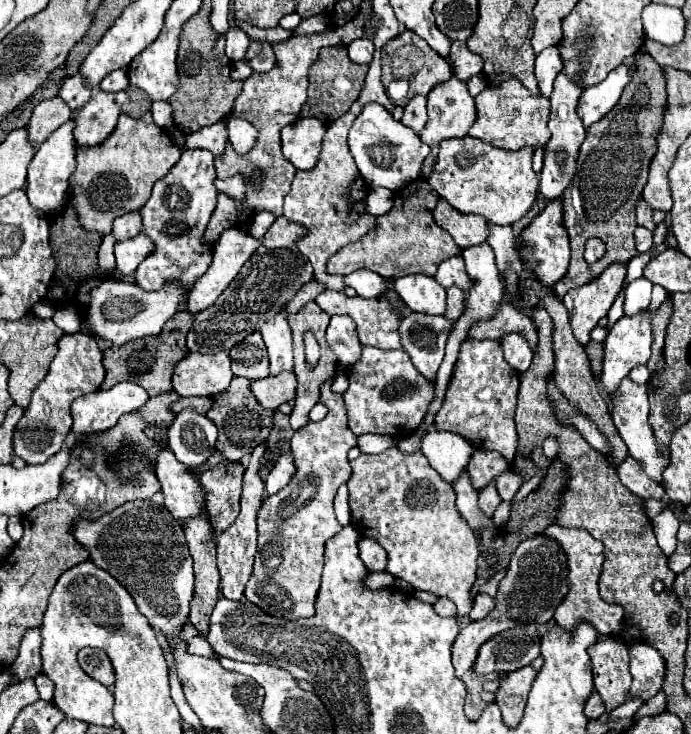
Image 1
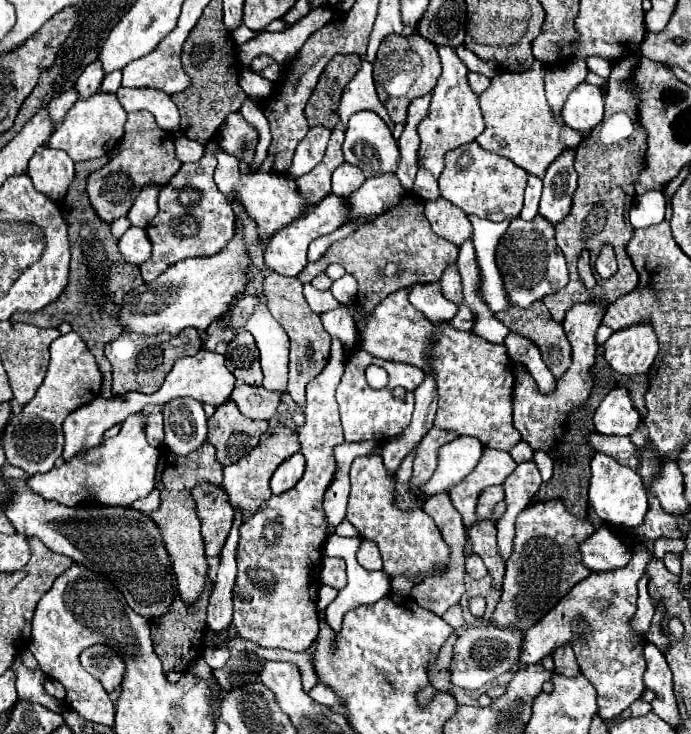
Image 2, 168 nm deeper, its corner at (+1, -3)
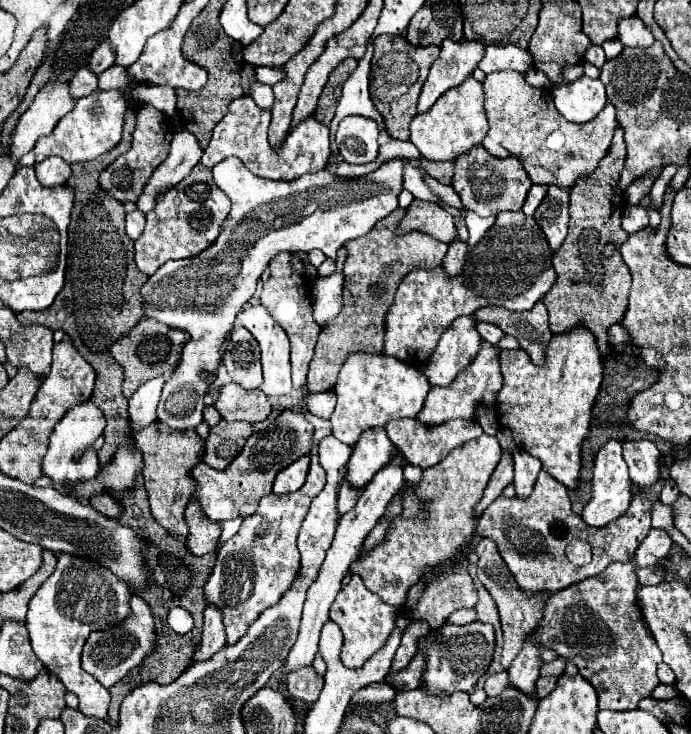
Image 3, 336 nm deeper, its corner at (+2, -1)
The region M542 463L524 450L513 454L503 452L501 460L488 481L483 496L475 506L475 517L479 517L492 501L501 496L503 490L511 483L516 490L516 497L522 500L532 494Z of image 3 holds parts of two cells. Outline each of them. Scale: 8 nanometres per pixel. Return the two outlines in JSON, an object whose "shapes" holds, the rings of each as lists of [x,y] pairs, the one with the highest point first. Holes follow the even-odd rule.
{"shapes":[[[[524,450],[514,451],[513,454],[514,461],[514,476],[512,486],[516,490],[516,497],[522,500],[532,494],[532,489],[534,489],[535,481],[538,479],[538,474],[542,471],[542,463],[531,456]]],[[[503,452],[496,470],[486,485],[481,500],[475,506],[475,517],[479,517],[482,511],[486,510],[492,501],[499,498],[503,490],[513,482],[514,466],[512,454]]]]}

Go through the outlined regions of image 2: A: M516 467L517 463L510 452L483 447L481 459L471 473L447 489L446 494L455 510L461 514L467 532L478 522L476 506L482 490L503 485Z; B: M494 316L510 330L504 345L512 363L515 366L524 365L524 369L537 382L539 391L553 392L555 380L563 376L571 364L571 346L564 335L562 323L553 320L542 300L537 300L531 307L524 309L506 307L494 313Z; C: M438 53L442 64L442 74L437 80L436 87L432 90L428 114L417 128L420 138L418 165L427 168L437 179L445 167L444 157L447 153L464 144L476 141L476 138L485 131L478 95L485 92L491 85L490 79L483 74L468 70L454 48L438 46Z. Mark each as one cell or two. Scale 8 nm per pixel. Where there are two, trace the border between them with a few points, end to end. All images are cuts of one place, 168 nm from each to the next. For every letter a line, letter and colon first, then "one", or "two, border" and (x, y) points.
A: one
B: two, border (510, 332), (512, 331), (529, 339), (535, 345), (539, 350), (543, 363), (555, 379)
C: two, border (469, 70), (467, 73), (467, 83), (478, 94)

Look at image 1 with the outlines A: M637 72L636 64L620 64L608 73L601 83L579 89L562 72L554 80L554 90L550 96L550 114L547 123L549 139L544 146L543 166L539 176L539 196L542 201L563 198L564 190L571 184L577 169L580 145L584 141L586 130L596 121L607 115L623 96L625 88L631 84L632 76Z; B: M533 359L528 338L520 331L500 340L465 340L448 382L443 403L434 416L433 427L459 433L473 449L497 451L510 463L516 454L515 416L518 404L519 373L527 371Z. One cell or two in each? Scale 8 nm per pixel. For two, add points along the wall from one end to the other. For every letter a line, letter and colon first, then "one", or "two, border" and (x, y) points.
A: two, border (583, 90), (575, 110), (586, 128)
B: two, border (499, 340), (503, 357), (519, 372)

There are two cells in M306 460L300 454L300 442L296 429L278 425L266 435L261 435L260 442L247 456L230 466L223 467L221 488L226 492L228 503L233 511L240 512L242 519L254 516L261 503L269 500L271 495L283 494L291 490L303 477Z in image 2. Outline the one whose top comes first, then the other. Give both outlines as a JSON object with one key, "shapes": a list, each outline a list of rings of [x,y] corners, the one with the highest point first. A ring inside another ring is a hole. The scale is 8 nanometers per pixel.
{"shapes":[[[[280,424],[266,435],[261,435],[260,442],[247,453],[247,456],[243,456],[230,466],[223,467],[223,480],[220,486],[226,492],[233,511],[240,512],[242,519],[254,516],[255,512],[259,511],[261,503],[269,500],[272,495],[270,478],[273,477],[277,467],[298,453],[300,442],[296,429]]],[[[300,453],[291,456],[286,462],[282,462],[273,473],[273,477],[270,478],[272,495],[283,494],[283,492],[291,490],[303,477],[305,468],[306,460]]]]}

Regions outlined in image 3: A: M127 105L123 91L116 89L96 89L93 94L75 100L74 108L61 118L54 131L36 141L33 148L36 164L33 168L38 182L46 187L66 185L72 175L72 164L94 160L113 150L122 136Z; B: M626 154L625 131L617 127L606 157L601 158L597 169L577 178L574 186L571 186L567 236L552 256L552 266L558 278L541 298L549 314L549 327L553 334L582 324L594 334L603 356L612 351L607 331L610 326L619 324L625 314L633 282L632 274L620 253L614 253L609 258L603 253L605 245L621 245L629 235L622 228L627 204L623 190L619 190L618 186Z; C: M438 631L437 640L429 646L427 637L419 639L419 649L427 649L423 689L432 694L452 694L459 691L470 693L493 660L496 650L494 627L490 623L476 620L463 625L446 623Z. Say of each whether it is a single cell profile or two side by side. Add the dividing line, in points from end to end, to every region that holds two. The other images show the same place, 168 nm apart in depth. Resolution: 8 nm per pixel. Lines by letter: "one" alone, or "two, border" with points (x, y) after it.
A: two, border (36, 163), (49, 155), (57, 155), (71, 164)
B: one
C: one

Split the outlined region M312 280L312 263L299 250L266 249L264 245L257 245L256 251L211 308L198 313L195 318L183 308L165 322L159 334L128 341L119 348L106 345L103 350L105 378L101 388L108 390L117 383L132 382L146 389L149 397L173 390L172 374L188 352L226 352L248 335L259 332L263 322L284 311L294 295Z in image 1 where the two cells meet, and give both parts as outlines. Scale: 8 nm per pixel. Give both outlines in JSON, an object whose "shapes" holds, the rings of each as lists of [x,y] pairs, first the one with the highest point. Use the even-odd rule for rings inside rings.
{"shapes":[[[[257,245],[256,251],[244,262],[239,273],[216,299],[214,305],[193,318],[187,333],[188,352],[226,352],[226,349],[241,343],[248,335],[259,332],[263,322],[284,311],[294,295],[312,280],[312,263],[299,250],[266,249],[264,245]]],[[[183,308],[165,322],[159,334],[128,341],[119,348],[106,345],[103,350],[105,378],[101,388],[108,390],[117,383],[132,382],[146,389],[149,397],[173,390],[172,374],[179,361],[188,354],[187,333],[192,322],[193,317]]]]}

